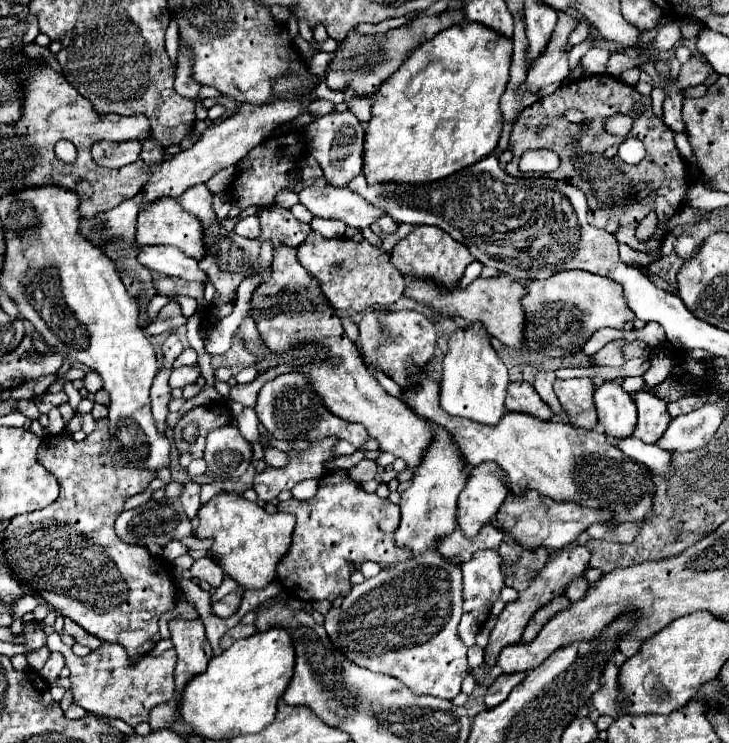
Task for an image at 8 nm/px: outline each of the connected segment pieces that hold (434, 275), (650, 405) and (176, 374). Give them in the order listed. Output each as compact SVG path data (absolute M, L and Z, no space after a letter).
M416 225L390 253L394 267L398 267L398 271L402 271L402 275L406 277L428 277L434 279L436 283L440 283L442 287L454 287L466 265L474 261L474 257L470 255L470 251L466 251L466 247L462 247L462 243L454 241L450 235L446 235L446 231L434 227L434 225Z
M650 391L634 393L634 401L638 407L638 423L632 435L644 443L656 443L672 419L666 411L666 403Z
M178 367L172 369L170 375L170 387L186 387L188 383L194 383L200 377L200 369L198 367Z

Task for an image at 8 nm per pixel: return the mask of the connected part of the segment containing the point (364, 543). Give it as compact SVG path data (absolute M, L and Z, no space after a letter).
M344 469L322 475L318 493L312 499L280 501L278 511L296 517L292 545L276 565L276 577L284 581L282 585L296 599L312 603L322 599L334 601L336 597L348 595L352 587L350 561L358 569L364 561L376 561L386 567L410 559L410 551L398 547L392 537L400 523L398 505L366 493Z

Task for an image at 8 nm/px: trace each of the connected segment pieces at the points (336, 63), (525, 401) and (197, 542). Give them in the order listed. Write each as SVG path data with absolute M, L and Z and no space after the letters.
M454 11L454 13L440 13L440 17L418 17L414 21L410 21L408 25L402 25L398 29L390 29L386 33L378 33L378 35L356 35L354 31L348 33L346 43L338 47L338 51L334 53L334 59L330 61L330 71L326 75L326 83L330 89L336 91L346 91L352 89L358 95L372 95L382 81L386 81L398 67L400 63L422 43L422 39L432 39L438 31L464 21L462 11Z
M516 381L508 385L506 409L512 413L526 413L542 421L552 419L552 409L540 399L534 387L530 387L530 383L524 383L524 381Z
M194 535L185 537L180 540L189 549L209 551L213 544L211 539L198 539Z

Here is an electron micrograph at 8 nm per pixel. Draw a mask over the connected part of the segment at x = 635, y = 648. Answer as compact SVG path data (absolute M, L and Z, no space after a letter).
M622 639L619 642L618 650L622 652L627 658L634 657L640 651L642 639Z

